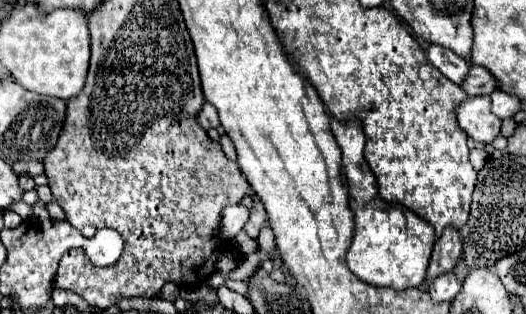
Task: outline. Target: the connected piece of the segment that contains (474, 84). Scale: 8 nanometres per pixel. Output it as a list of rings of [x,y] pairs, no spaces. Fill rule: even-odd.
[[[471,66],[469,68],[469,76],[463,80],[461,88],[467,96],[473,96],[473,94],[491,94],[495,90],[495,80],[493,76],[485,70],[485,68],[479,68],[479,66]]]

